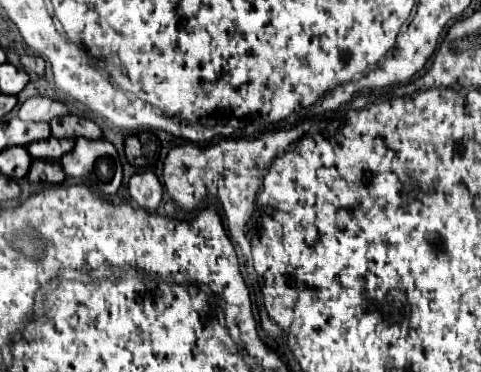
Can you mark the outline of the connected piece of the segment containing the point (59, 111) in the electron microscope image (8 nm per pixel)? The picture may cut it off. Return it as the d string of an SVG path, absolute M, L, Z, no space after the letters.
M35 96L35 98L29 98L19 108L17 116L19 116L19 120L25 120L25 122L51 122L53 118L61 118L67 114L69 114L69 110L65 104Z

